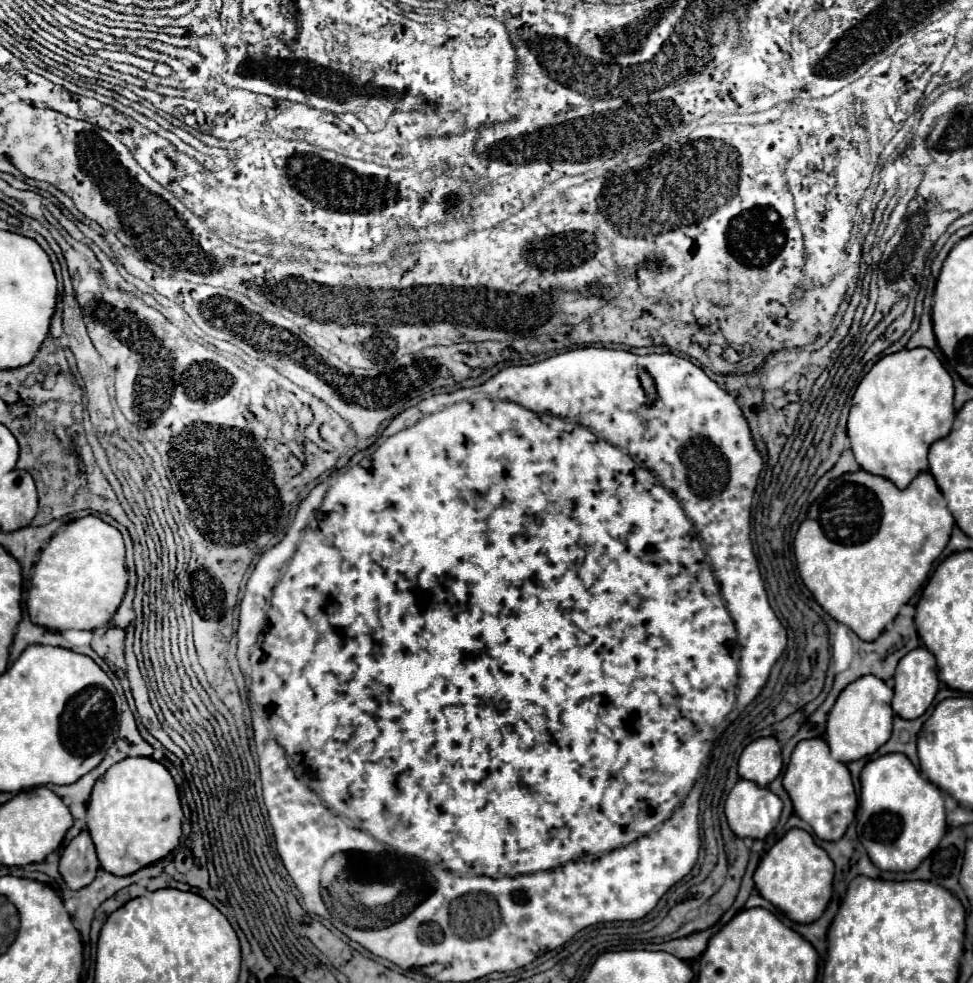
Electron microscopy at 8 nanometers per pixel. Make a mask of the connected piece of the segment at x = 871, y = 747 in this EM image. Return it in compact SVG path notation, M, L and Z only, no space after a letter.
M865 675L847 685L827 717L825 741L831 749L831 757L841 763L851 763L873 755L891 737L893 709L891 709L893 689L887 687L875 675Z

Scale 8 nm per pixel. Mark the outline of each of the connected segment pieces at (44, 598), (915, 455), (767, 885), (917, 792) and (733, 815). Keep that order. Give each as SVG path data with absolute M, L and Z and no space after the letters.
M87 515L67 523L41 551L27 595L27 611L35 625L51 631L93 631L113 619L125 589L127 569L121 533L99 517Z
M901 349L899 353L881 357L871 371L861 379L847 421L847 437L855 461L859 467L871 475L885 477L893 481L899 489L905 489L919 473L927 471L927 451L929 447L947 437L956 415L953 407L953 381L933 351L927 349Z
M791 829L761 859L753 879L755 879L755 887L761 893L761 897L773 903L791 921L813 923L823 915L833 895L833 889L831 889L833 861L819 845L815 845L813 837L807 831Z
M901 753L871 759L861 771L857 835L881 871L909 873L939 845L947 831L943 793Z
M739 779L725 801L725 817L731 831L741 839L765 839L779 823L783 803L769 791Z

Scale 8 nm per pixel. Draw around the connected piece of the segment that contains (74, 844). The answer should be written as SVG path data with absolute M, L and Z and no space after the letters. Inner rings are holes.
M87 831L79 833L61 853L59 873L71 891L87 887L99 869L95 845Z

